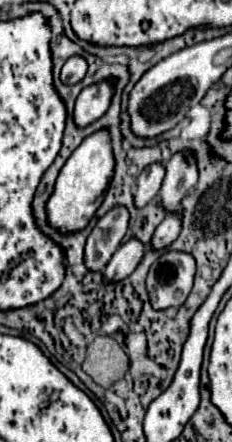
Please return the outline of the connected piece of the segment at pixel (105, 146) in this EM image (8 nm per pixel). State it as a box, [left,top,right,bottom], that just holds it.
[45,130,115,234]

